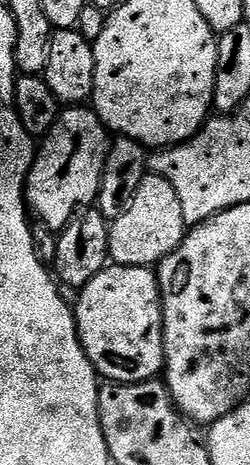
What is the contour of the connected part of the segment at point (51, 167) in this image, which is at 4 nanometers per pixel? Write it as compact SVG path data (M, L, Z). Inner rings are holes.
M72 105L61 110L28 170L24 197L29 212L55 233L63 231L81 209L97 202L109 146L110 132L91 106Z

